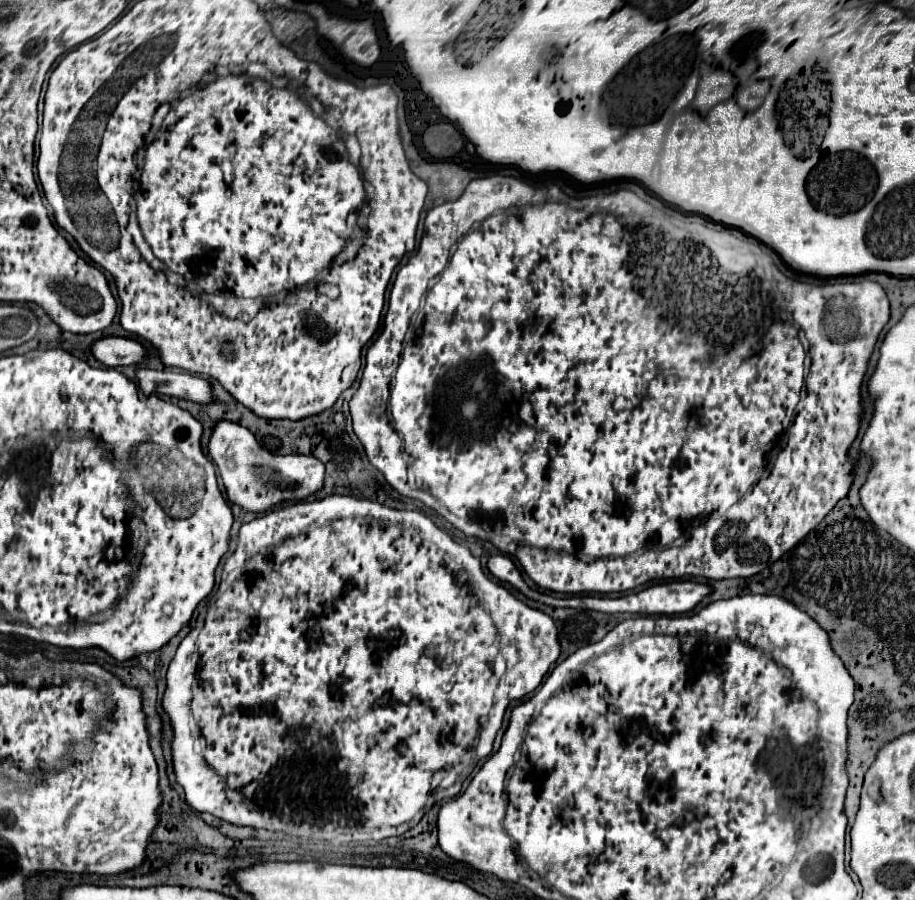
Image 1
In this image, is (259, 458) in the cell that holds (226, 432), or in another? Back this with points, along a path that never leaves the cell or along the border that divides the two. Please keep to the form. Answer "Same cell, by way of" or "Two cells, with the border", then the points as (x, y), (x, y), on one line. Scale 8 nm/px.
Same cell, by way of (246, 438)

